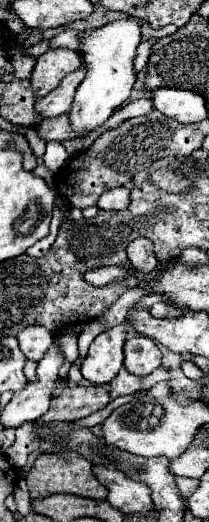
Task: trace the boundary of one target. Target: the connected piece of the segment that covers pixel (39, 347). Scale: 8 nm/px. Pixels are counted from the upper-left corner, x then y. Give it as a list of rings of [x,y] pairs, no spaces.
[[[29,326],[23,332],[19,332],[17,340],[19,340],[21,352],[29,360],[39,362],[45,356],[45,350],[49,350],[49,346],[53,344],[53,334],[43,326]]]

